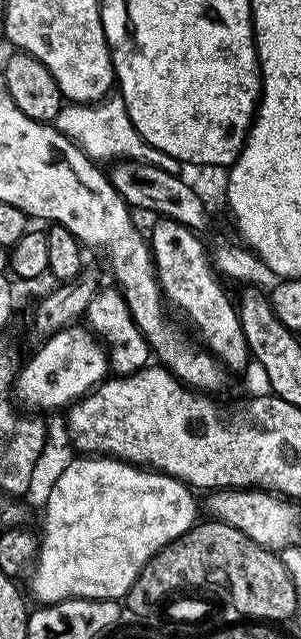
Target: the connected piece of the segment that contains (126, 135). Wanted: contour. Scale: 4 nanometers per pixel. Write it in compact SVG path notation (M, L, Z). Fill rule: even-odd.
M121 96L104 98L93 106L63 105L52 125L66 138L71 138L89 158L99 164L113 164L119 160L154 162L156 152L136 132L128 116L128 108Z

